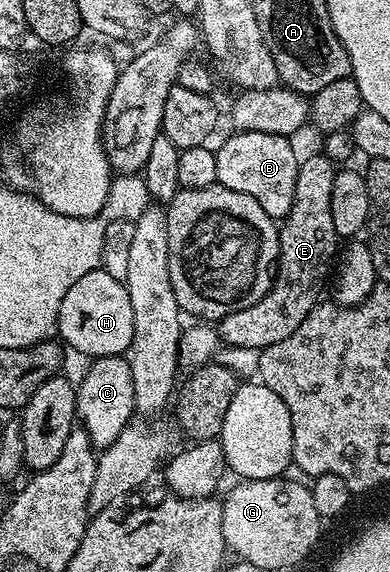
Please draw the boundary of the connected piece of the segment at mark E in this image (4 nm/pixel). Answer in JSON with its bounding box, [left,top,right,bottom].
[217,154,340,348]

